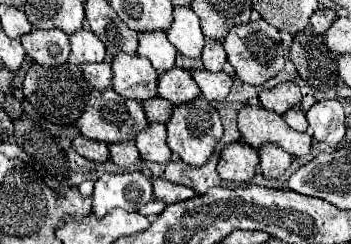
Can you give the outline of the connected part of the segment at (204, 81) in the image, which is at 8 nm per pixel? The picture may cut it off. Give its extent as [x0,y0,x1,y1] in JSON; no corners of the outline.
[191,69,231,101]

